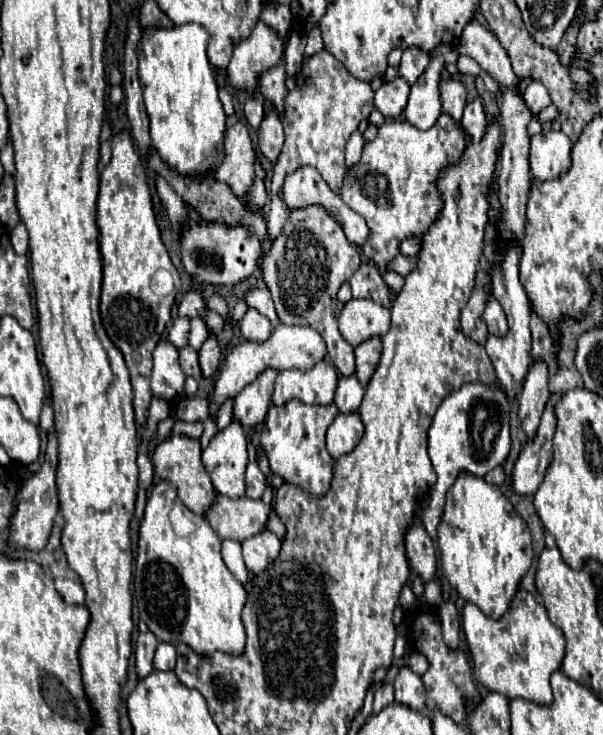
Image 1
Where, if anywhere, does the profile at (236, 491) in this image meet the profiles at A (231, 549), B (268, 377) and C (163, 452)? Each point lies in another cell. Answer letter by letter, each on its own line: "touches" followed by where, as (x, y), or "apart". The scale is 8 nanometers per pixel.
A: apart
B: touches (239, 423)
C: touches (207, 472)

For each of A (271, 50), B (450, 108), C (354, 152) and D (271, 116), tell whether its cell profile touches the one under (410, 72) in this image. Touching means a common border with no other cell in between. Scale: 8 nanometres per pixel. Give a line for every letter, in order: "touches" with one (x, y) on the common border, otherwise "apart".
A: apart
B: apart
C: apart
D: apart

